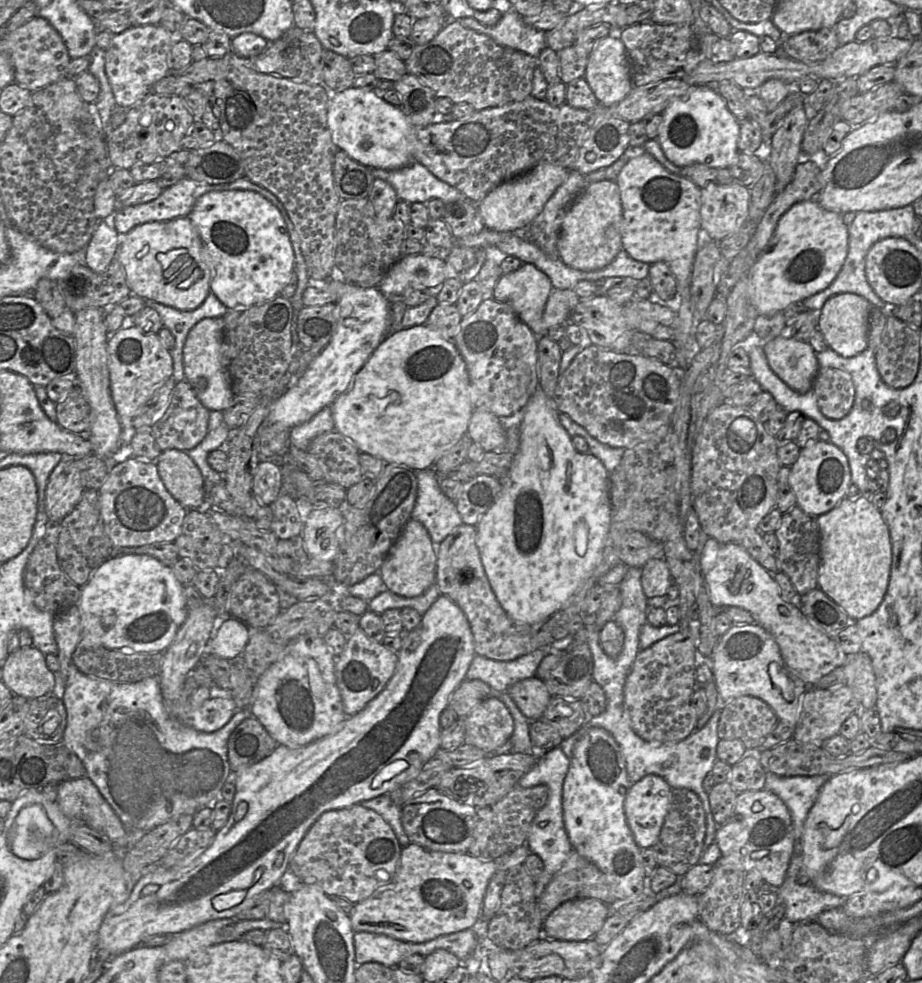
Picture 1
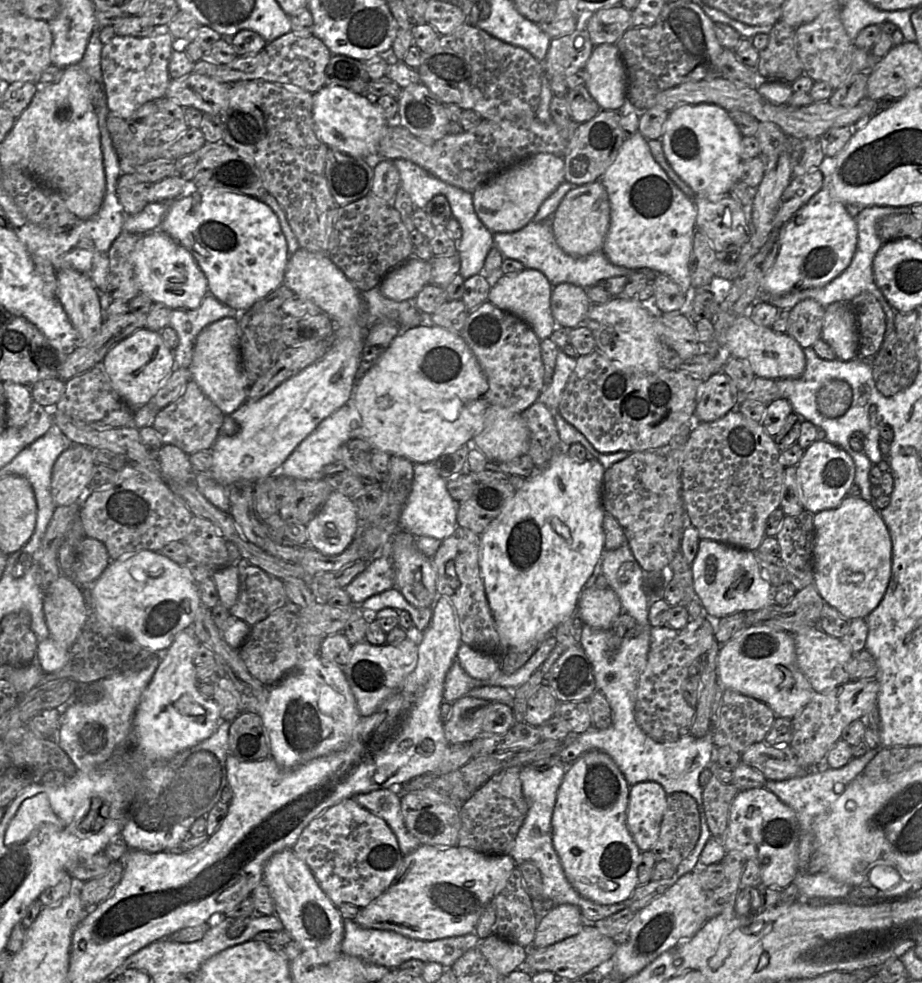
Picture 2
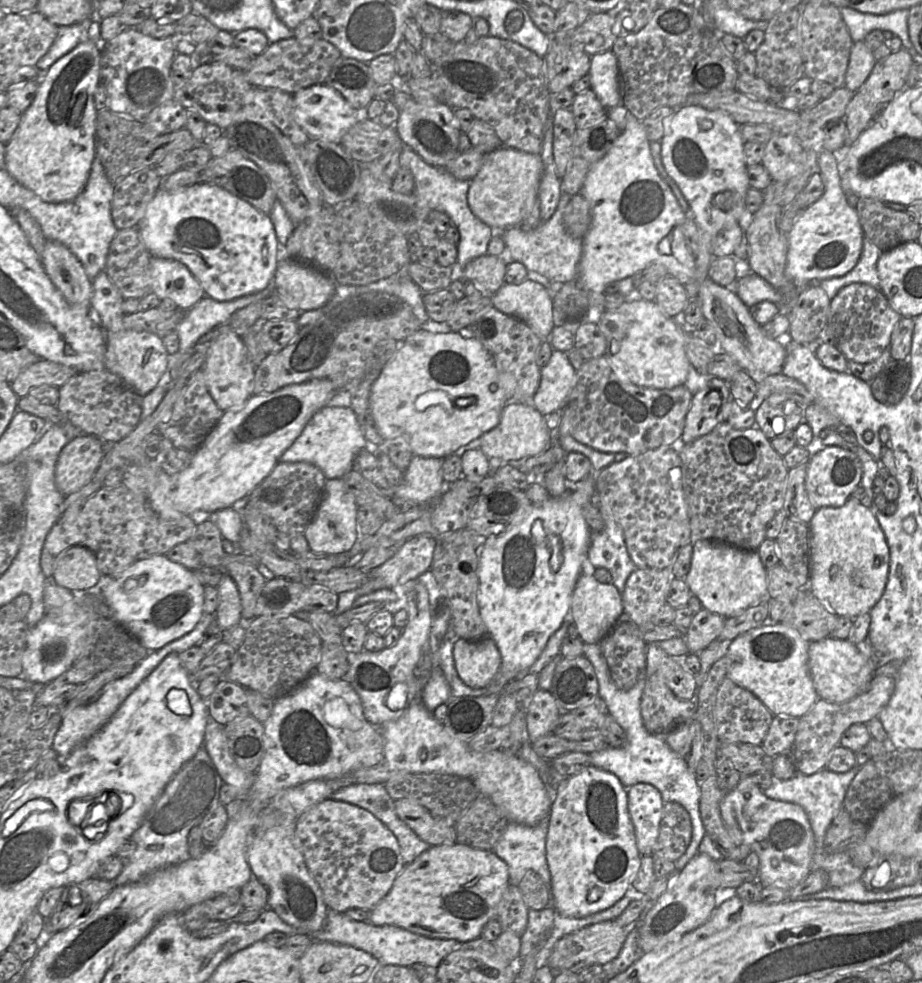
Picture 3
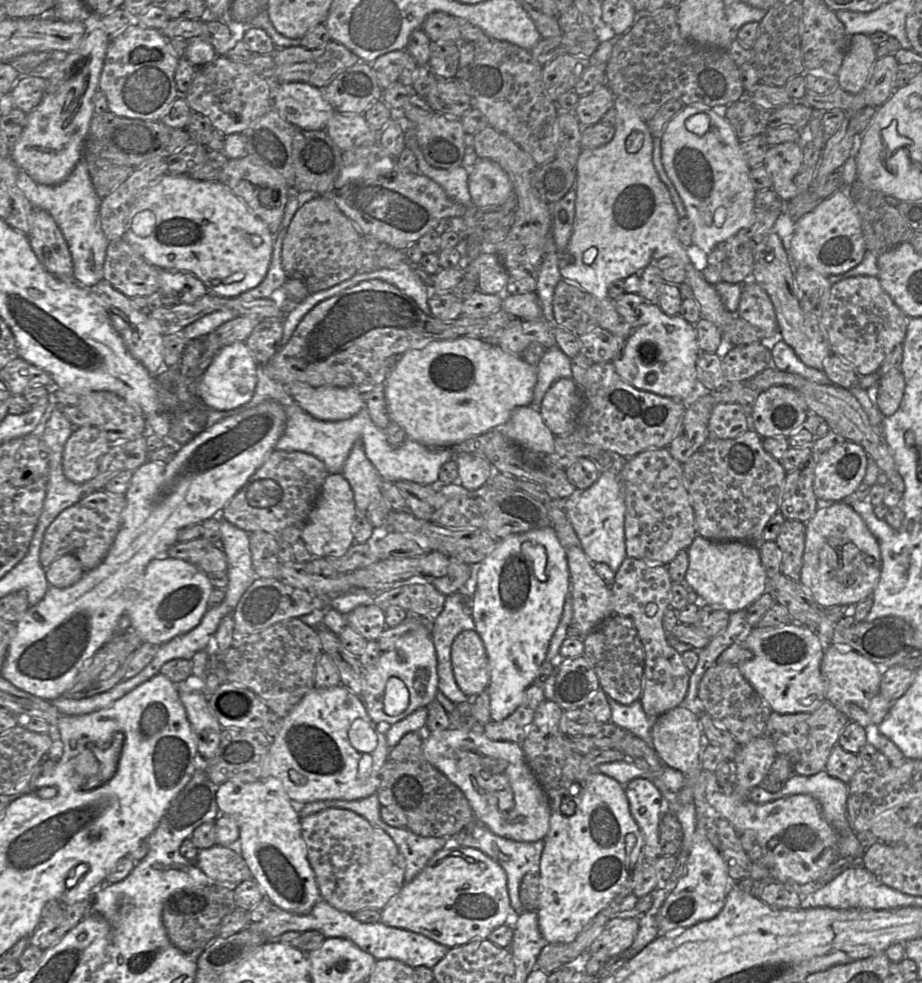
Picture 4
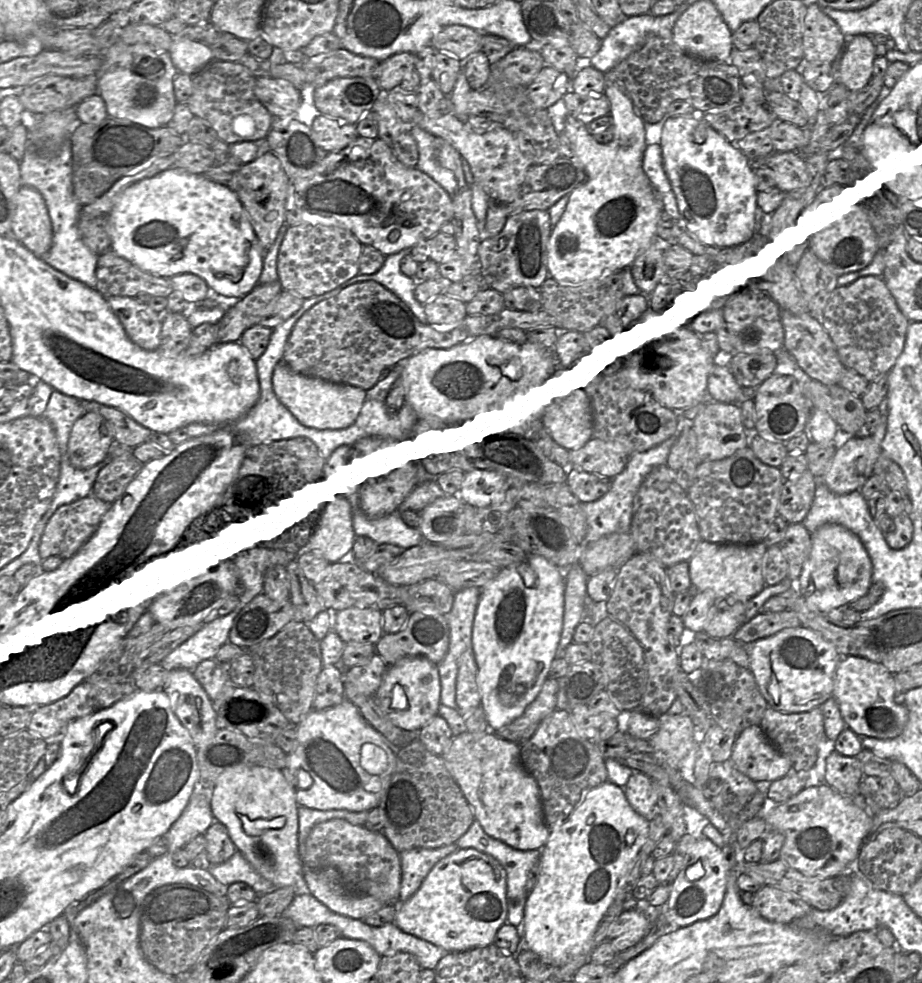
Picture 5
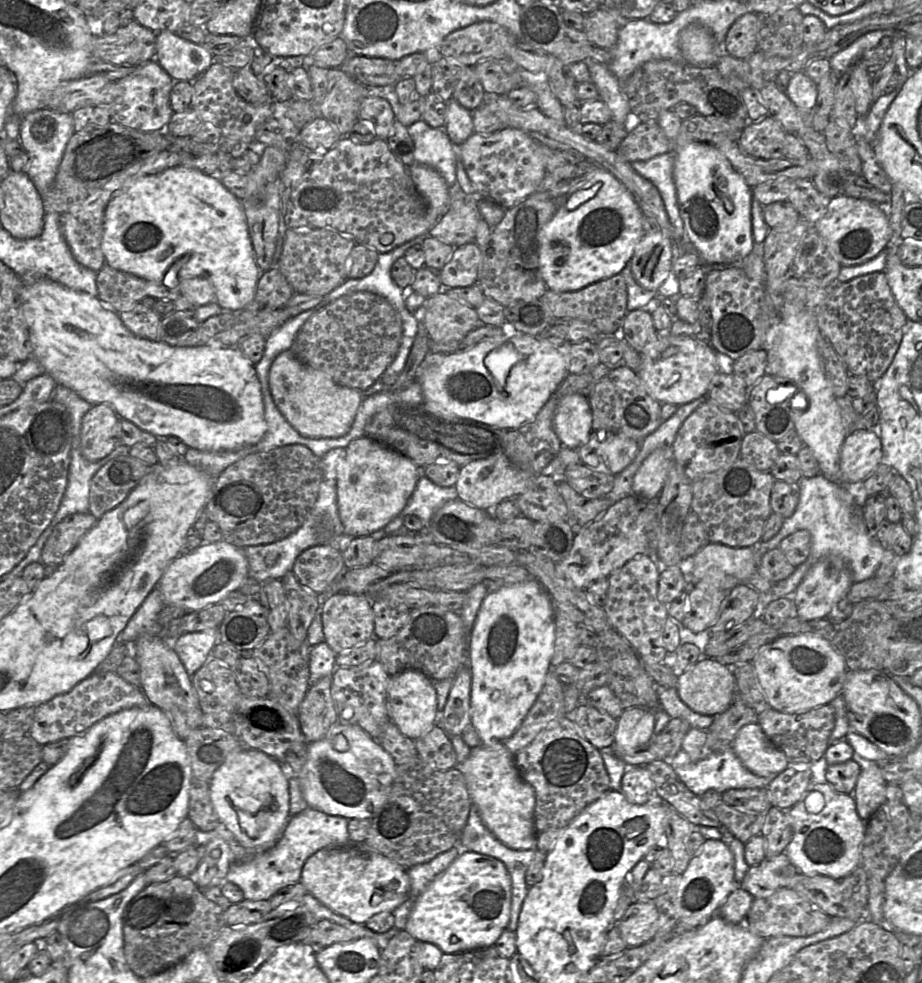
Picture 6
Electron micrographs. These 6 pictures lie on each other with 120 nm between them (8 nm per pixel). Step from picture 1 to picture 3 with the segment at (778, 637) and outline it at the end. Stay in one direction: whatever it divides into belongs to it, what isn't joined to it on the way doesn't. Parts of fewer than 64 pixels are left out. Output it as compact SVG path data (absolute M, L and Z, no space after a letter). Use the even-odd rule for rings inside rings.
M699 539L693 542L690 570L685 581L690 592L700 599L703 608L728 618L768 597L766 571L757 550ZM868 636L863 643L858 645L848 639L833 637L810 642L808 647L809 670L819 699L843 703L863 692L874 677L870 660L874 652Z

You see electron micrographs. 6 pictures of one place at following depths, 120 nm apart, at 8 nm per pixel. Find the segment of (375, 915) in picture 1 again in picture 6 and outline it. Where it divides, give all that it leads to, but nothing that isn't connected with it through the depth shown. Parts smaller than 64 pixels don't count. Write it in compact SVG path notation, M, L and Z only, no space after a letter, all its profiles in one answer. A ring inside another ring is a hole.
M462 850L418 897L405 930L418 941L435 944L443 953L492 947L508 928L511 896L511 877L503 862L474 851Z

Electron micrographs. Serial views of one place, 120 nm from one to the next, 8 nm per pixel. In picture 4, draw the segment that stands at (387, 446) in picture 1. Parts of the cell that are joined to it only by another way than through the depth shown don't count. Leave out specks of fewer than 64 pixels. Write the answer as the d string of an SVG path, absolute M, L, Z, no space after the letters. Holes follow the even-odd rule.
M460 337L436 340L424 348L407 350L384 385L390 421L399 424L408 438L428 448L449 448L490 430L502 428L516 407L532 405L536 382L536 366L520 356L484 340Z

